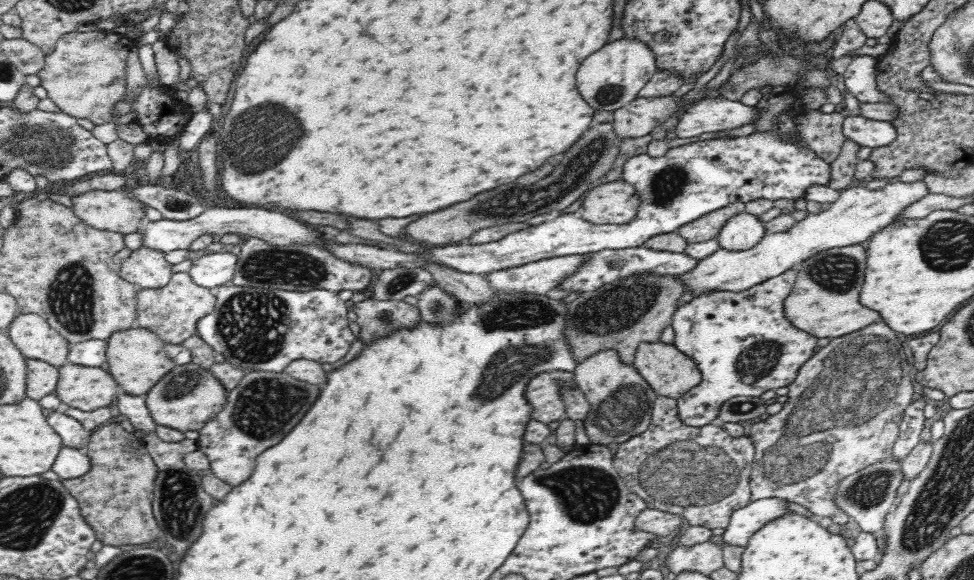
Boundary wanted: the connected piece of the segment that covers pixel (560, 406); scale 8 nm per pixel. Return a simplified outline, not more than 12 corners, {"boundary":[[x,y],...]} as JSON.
{"boundary":[[548,371],[526,385],[532,420],[565,418],[560,390],[576,388],[573,372]]}

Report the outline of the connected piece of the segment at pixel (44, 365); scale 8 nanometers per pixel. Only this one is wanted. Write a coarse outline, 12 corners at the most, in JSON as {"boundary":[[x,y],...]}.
{"boundary":[[27,359],[26,397],[54,393],[59,367]]}

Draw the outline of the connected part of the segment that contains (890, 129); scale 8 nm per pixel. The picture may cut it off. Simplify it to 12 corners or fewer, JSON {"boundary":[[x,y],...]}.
{"boundary":[[846,117],[847,140],[871,149],[896,138],[891,122]]}

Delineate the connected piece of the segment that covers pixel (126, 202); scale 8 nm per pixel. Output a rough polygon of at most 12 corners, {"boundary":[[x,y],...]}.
{"boundary":[[129,189],[71,198],[74,214],[98,230],[137,233],[147,221]]}

